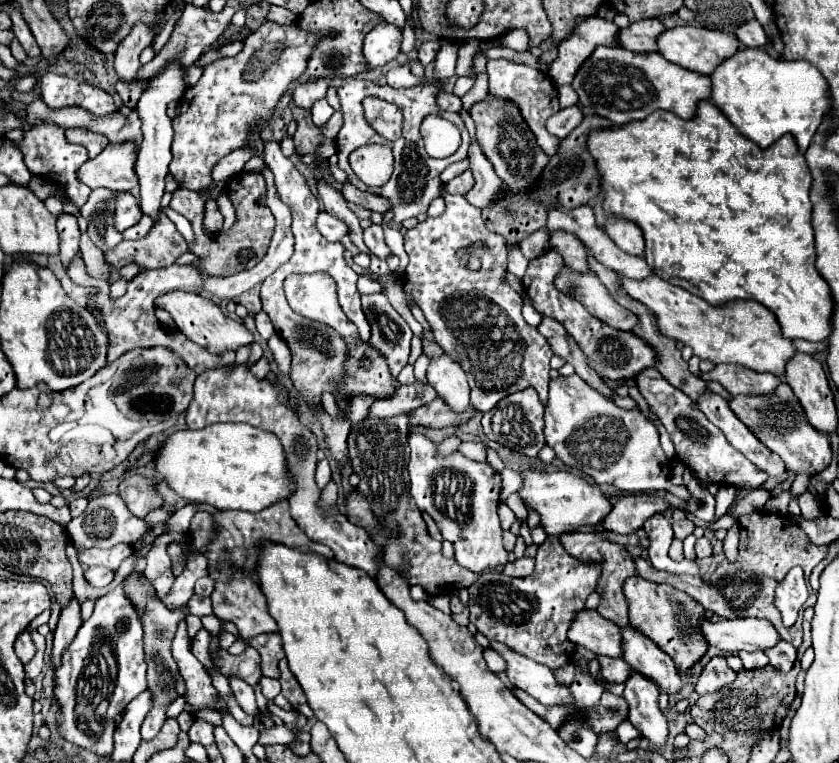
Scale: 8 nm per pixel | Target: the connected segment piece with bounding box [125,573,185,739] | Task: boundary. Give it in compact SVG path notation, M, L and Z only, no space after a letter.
M131 573L127 579L125 579L125 591L129 593L131 601L135 601L137 607L145 609L143 613L143 629L145 629L145 659L147 659L147 665L149 665L149 671L147 671L147 681L149 681L149 689L153 691L155 695L155 705L151 709L151 713L147 713L143 725L141 725L141 737L143 739L153 739L159 729L163 727L163 721L165 721L165 709L163 709L163 703L169 703L173 697L175 697L175 681L173 681L173 671L177 671L177 665L171 657L171 641L173 641L173 635L177 631L177 623L185 617L183 611L169 611L163 601L157 601L149 595L147 591L147 583L139 581L137 573Z

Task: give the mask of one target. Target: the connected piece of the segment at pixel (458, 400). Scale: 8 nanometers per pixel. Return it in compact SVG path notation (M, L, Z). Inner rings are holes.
M447 353L437 359L431 359L427 367L427 379L439 397L457 413L463 413L469 403L469 383L457 361Z

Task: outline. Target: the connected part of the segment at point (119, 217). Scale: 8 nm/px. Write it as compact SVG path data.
M121 191L115 195L115 199L117 199L117 205L115 205L113 225L119 233L123 233L125 229L129 229L141 221L141 211L139 211L139 203L135 201L135 197L131 193Z

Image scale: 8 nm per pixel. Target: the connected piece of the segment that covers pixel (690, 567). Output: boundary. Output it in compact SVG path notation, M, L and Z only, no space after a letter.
M653 515L643 525L647 537L649 537L649 561L655 569L667 571L667 573L687 573L687 575L699 575L697 559L685 559L684 562L671 561L667 557L667 549L673 541L673 529L665 515Z

